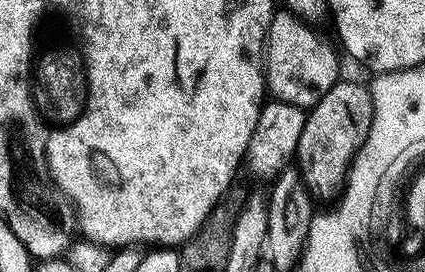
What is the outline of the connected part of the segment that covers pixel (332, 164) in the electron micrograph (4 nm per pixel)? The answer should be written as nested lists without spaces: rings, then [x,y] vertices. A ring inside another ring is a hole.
[[[343,78],[332,85],[316,106],[306,111],[304,133],[300,133],[300,141],[296,152],[296,165],[300,169],[306,187],[311,196],[319,200],[326,199],[337,192],[346,180],[346,172],[354,155],[362,148],[362,142],[368,137],[368,129],[374,116],[374,102],[370,96],[369,86],[364,82],[353,83]]]

